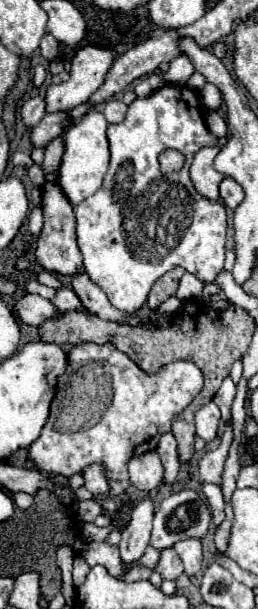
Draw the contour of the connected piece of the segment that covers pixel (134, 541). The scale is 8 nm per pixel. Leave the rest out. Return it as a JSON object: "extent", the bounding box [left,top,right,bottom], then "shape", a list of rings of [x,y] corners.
{"extent":[118,497,154,563],"shape":[[[144,497],[134,507],[128,525],[122,529],[122,541],[118,547],[124,563],[140,559],[144,549],[148,547],[152,531],[152,515],[154,515],[154,501],[150,497]]]}

